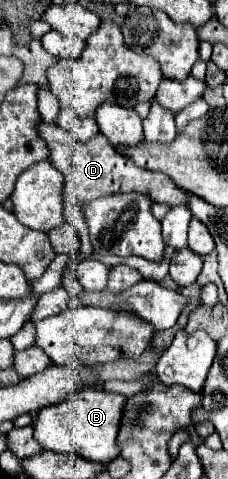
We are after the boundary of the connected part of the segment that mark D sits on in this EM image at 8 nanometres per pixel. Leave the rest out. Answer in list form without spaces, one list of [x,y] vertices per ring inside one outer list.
[[[40,119],[38,123],[38,133],[50,149],[50,155],[48,155],[50,163],[56,165],[56,169],[64,175],[64,187],[62,187],[64,199],[70,197],[70,201],[76,203],[80,209],[86,207],[92,199],[112,195],[112,193],[132,193],[132,191],[144,193],[156,203],[166,203],[172,207],[188,205],[188,193],[180,189],[168,175],[160,171],[142,169],[132,159],[116,153],[116,149],[112,149],[112,145],[102,133],[82,143],[76,137],[72,137],[72,133],[62,129],[58,123],[52,125],[52,123],[46,123],[44,119]]]

